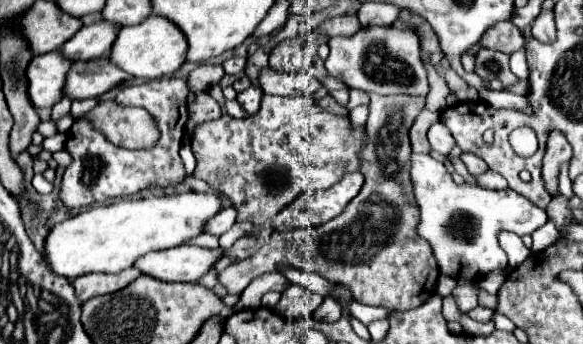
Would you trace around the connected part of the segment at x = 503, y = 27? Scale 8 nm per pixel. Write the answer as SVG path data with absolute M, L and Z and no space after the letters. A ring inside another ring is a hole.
M499 21L499 25L491 25L491 29L487 29L487 33L483 33L483 37L479 39L481 47L495 49L507 55L515 53L519 47L523 47L523 43L523 33L511 21Z

